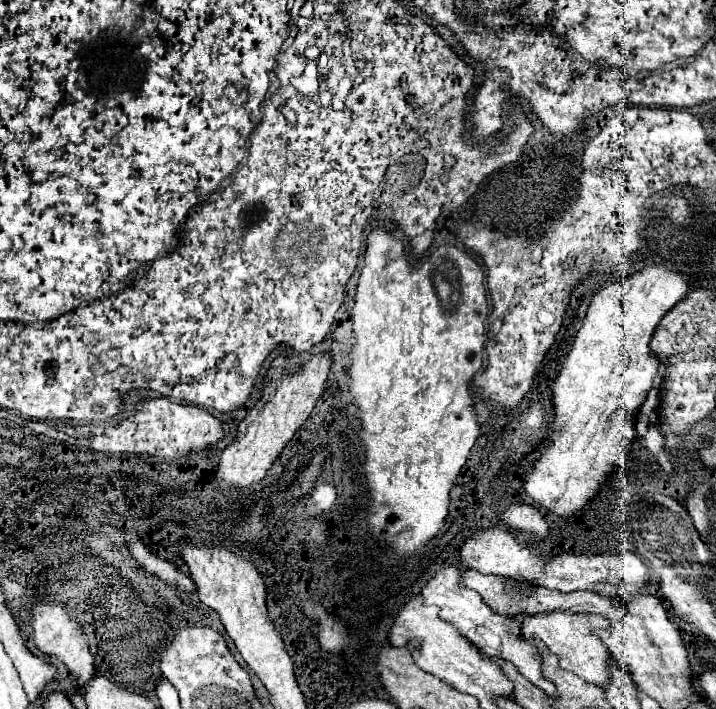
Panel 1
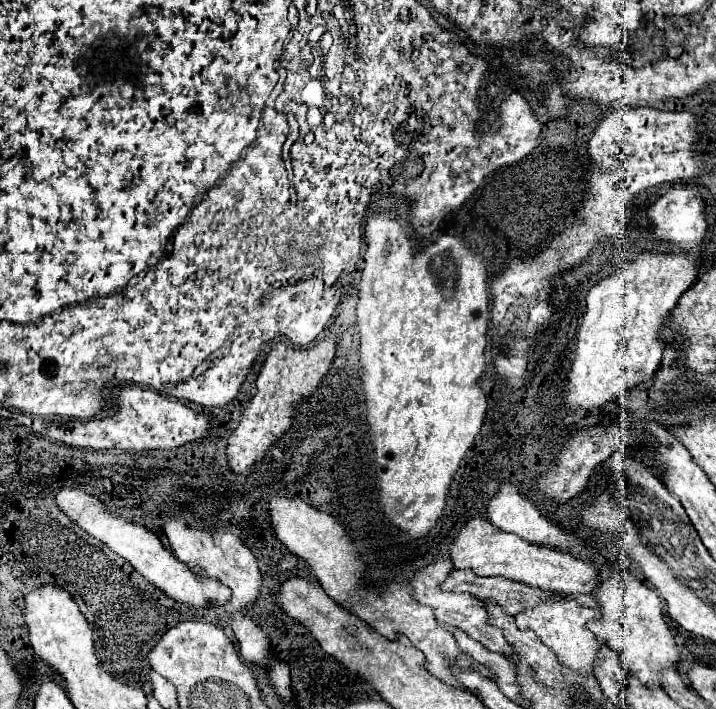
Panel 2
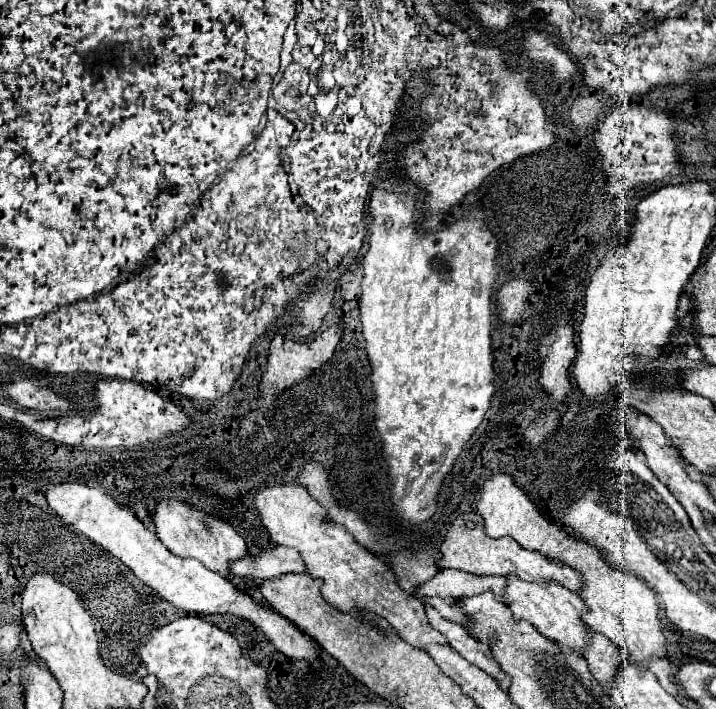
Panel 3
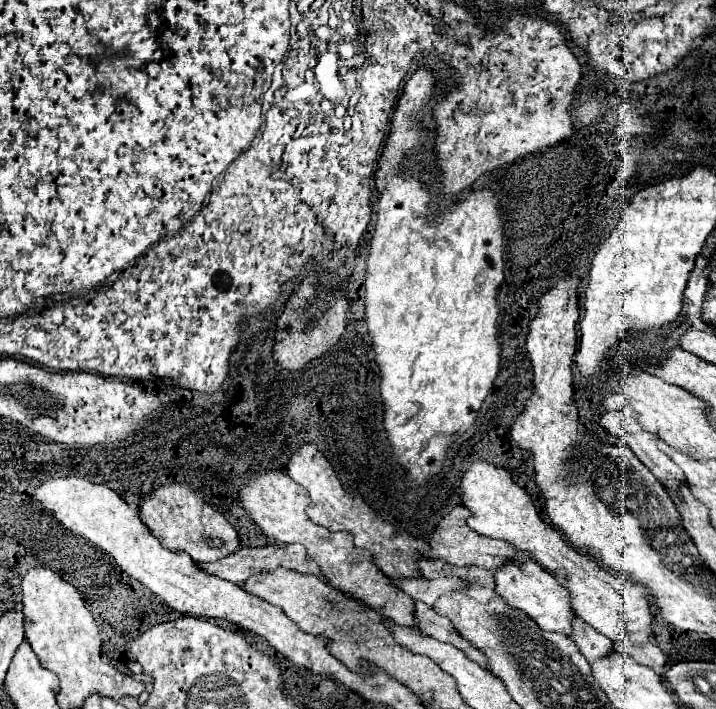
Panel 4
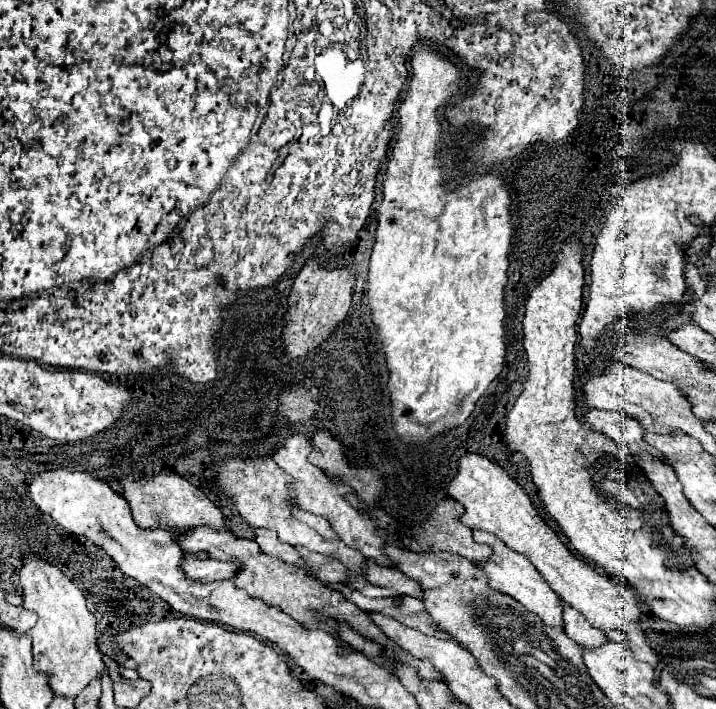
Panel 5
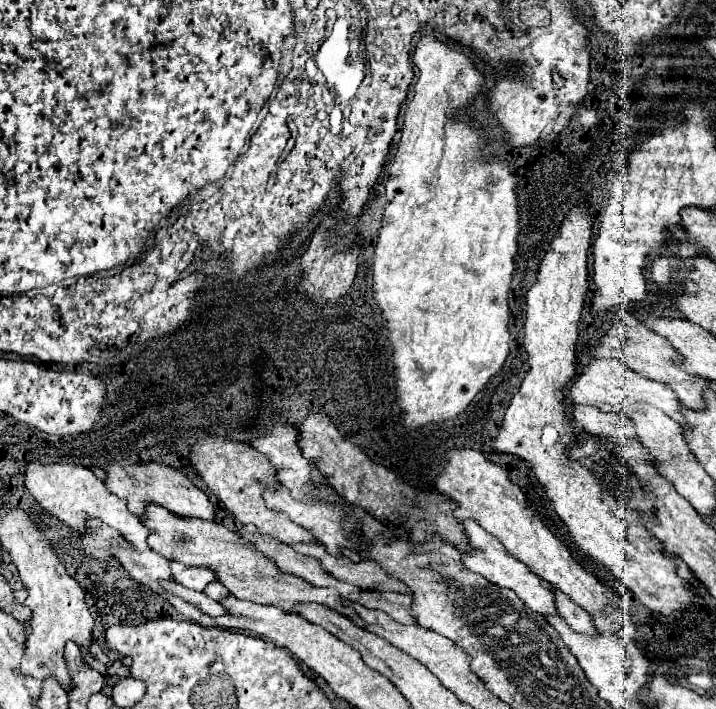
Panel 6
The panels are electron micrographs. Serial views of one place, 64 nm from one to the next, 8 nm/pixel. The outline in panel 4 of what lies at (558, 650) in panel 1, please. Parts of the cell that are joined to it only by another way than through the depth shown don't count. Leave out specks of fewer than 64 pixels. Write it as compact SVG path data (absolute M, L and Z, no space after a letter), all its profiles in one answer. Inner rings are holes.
M528 560L528 564L524 564L524 568L520 568L520 564L504 564L504 568L496 568L494 578L496 578L496 586L494 586L496 592L510 606L532 616L542 630L562 632L566 636L572 632L572 624L570 624L572 606L570 606L566 588L562 588L552 576L548 576L548 572L544 572L536 562Z

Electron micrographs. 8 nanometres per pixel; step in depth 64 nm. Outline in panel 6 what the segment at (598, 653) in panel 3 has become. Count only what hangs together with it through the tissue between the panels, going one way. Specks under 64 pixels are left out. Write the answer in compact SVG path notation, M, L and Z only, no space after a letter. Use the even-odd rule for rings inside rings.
M544 584L548 590L554 592L556 598L556 610L566 618L566 622L582 634L594 636L596 628L592 624L592 618L588 616L588 612L584 612L584 608L580 608L578 604L572 604L572 600L568 600L568 596L564 596L564 592L556 592L556 588L552 588L552 584Z

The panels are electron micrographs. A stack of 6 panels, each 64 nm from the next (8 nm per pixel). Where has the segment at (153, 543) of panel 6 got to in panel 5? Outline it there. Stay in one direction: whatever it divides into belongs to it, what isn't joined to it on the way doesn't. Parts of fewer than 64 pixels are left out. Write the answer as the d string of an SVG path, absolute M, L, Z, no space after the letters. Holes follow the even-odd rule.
M192 528L192 532L170 532L172 534L172 542L178 544L184 552L184 556L196 556L196 554L206 554L206 558L212 558L212 560L222 560L222 562L230 562L236 566L236 576L232 576L230 580L240 588L240 590L246 590L252 598L260 598L264 600L266 604L272 604L272 606L278 606L280 610L284 610L286 614L290 614L292 618L296 618L298 622L302 622L304 626L308 628L322 628L326 632L332 632L332 628L324 626L324 624L318 624L318 620L314 618L314 612L320 612L324 616L332 616L336 620L344 620L348 622L358 634L362 634L364 638L370 638L374 642L380 642L384 644L386 648L386 654L396 654L400 656L402 662L406 664L412 664L418 668L420 676L426 678L426 680L442 680L442 676L432 668L430 662L424 662L424 660L416 660L412 658L408 652L400 650L392 640L388 640L378 626L374 626L368 618L368 614L364 610L360 610L356 604L348 602L338 590L332 590L320 582L316 582L314 578L306 576L302 570L296 570L288 564L284 564L280 558L274 558L274 556L268 556L266 552L260 550L260 546L256 544L256 540L246 540L246 538L238 538L234 532L216 532L216 528Z

